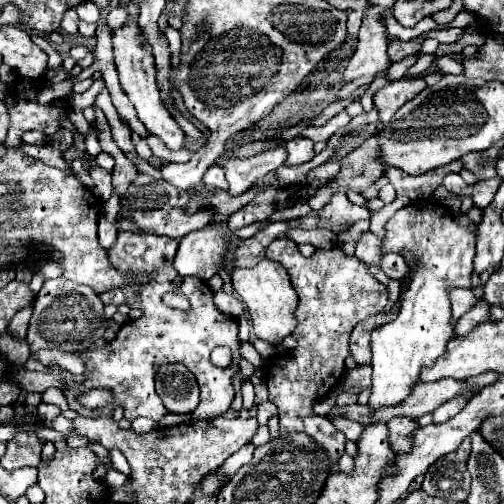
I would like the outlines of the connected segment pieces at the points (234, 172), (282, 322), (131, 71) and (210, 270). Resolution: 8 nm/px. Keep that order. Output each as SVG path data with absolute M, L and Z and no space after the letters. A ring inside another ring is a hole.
M278 146L276 150L268 150L268 152L262 152L246 160L232 158L232 160L222 162L222 168L226 170L226 180L230 184L230 194L246 192L254 182L258 182L268 172L282 166L286 158L288 158L286 148Z
M262 258L252 268L232 268L230 278L232 278L236 294L242 298L242 302L246 304L246 308L250 312L252 326L254 326L254 332L258 338L268 340L270 344L276 344L278 340L282 340L296 328L294 308L298 304L298 296L292 290L288 272L284 270L282 264Z
M126 6L126 10L130 12L130 16L134 18L130 24L114 30L112 36L112 46L114 46L114 60L116 60L116 68L120 74L120 84L124 88L124 92L128 94L130 102L136 108L136 114L140 118L140 122L148 128L150 134L158 136L166 148L170 150L180 150L184 148L184 132L182 128L174 122L174 118L170 116L170 112L164 108L162 100L160 100L160 92L156 86L156 68L154 68L154 58L150 52L140 48L140 40L138 40L138 24L136 24L136 6Z
M208 226L186 234L180 240L174 268L180 276L196 276L200 280L210 280L224 266L226 254L226 234L218 226Z

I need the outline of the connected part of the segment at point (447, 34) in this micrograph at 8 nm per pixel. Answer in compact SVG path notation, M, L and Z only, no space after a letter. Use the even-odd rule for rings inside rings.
M448 28L448 30L426 32L413 39L413 41L419 40L419 42L422 42L429 38L435 38L440 44L456 44L456 42L460 42L462 36L464 36L464 30L460 30L460 28Z

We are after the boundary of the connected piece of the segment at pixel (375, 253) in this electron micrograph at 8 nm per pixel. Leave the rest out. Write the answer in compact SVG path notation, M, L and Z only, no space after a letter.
M370 230L364 232L360 236L360 240L356 242L356 258L360 258L362 262L374 262L378 264L382 254L380 254L380 238L376 238L376 234L372 234Z

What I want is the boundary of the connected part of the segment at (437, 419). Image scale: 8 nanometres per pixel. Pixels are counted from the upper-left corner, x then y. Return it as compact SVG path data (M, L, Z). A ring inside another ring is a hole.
M454 398L454 400L444 402L442 406L438 406L438 408L432 412L432 424L442 424L442 422L450 420L450 418L456 416L464 406L466 406L466 400L464 400L464 398Z

